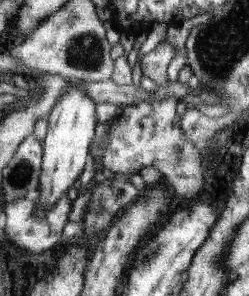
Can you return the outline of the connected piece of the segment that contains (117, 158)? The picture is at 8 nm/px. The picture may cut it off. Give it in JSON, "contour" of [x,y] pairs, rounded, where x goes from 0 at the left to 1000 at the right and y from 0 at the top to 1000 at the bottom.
{"contour":[[[667,334],[610,348],[502,355],[490,392],[446,405],[442,432],[398,470],[365,483],[365,517],[382,541],[410,541],[426,568],[474,584],[490,601],[558,584],[590,625],[631,618],[655,595],[691,622],[699,655],[763,676],[795,669],[827,628],[819,605],[807,497],[743,456],[707,405],[707,334]]]}

